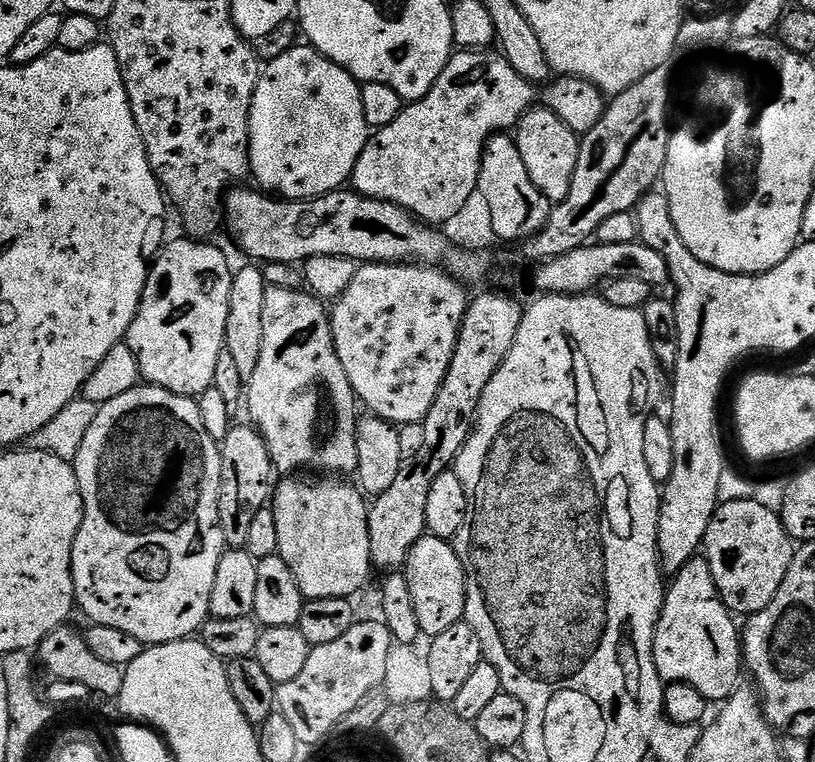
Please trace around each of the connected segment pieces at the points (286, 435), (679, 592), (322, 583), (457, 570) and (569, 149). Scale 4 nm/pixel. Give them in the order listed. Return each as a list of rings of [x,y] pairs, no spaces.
[[[281,287],[266,290],[262,309],[262,358],[258,358],[254,378],[246,381],[246,408],[247,404],[251,423],[262,434],[277,473],[300,474],[303,468],[316,472],[312,474],[355,473],[358,466],[356,391],[350,386],[350,378],[346,378],[346,370],[342,370],[342,362],[338,362],[329,309],[311,292]]]
[[[697,554],[671,577],[664,593],[664,605],[654,634],[654,666],[660,679],[671,684],[685,684],[705,697],[708,702],[723,702],[736,691],[742,672],[742,632],[733,613],[720,601],[720,595],[703,555]]]
[[[284,478],[277,483],[276,490],[272,494],[270,507],[274,514],[274,522],[278,526],[278,553],[286,562],[286,566],[290,566],[290,570],[294,574],[294,578],[298,582],[298,586],[302,590],[305,600],[317,600],[318,598],[352,598],[355,592],[363,586],[368,580],[368,575],[374,572],[372,567],[372,559],[370,558],[370,530],[368,529],[368,509],[369,501],[362,495],[359,487],[343,484],[340,478],[316,478],[313,484],[307,484],[306,481],[300,480],[304,478]]]
[[[426,534],[414,542],[402,571],[410,586],[410,598],[413,599],[418,626],[425,637],[442,634],[442,630],[450,630],[450,626],[464,620],[468,579],[455,547],[449,541]]]
[[[533,106],[516,125],[514,139],[518,154],[522,154],[522,162],[526,162],[530,182],[534,182],[534,186],[538,186],[538,190],[550,202],[564,200],[566,194],[570,194],[570,182],[578,166],[581,141],[578,133],[570,130],[570,126],[566,126],[562,118],[558,118],[549,108]]]

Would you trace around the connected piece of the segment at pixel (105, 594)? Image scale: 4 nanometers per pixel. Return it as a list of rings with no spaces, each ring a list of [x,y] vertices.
[[[144,384],[110,398],[110,402],[99,405],[94,422],[90,423],[82,439],[81,448],[74,461],[78,486],[84,503],[82,526],[74,538],[72,551],[72,577],[76,591],[76,608],[89,616],[89,621],[98,626],[114,626],[122,634],[131,634],[145,646],[169,644],[195,637],[204,627],[210,616],[210,594],[214,590],[214,574],[218,574],[218,562],[223,558],[226,545],[222,526],[218,518],[218,498],[220,497],[220,479],[222,478],[222,458],[220,445],[210,434],[206,434],[206,425],[202,422],[202,410],[193,397],[174,394],[170,390]]]

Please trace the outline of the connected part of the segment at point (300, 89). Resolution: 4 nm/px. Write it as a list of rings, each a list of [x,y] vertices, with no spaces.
[[[295,46],[286,50],[278,58],[263,65],[260,81],[254,90],[254,98],[250,106],[250,126],[248,127],[248,157],[252,163],[250,169],[251,175],[256,176],[256,180],[261,189],[265,193],[275,194],[277,197],[286,200],[312,200],[315,196],[324,196],[328,192],[339,192],[352,179],[352,171],[358,162],[358,158],[362,154],[362,150],[366,146],[370,135],[370,129],[366,122],[365,116],[362,114],[362,98],[360,97],[360,89],[362,87],[359,80],[355,80],[346,70],[342,70],[342,66],[338,66],[334,62],[330,62],[323,54],[316,51],[311,46]]]

